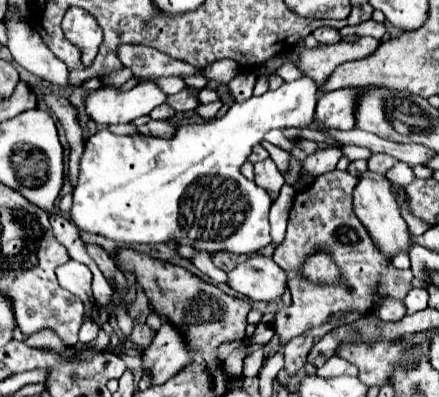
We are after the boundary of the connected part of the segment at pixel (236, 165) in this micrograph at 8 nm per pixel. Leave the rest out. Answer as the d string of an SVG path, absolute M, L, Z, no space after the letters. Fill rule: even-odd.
M303 75L291 83L283 83L277 91L267 91L261 97L251 97L241 103L233 103L223 119L211 119L203 125L183 125L173 139L157 137L123 137L109 129L101 129L85 141L85 151L79 163L79 181L75 187L75 199L71 207L71 221L87 231L97 233L113 241L125 243L165 243L175 241L181 245L195 245L209 253L257 253L271 245L269 209L271 197L263 187L241 175L241 165L251 155L255 143L263 141L263 135L271 129L307 127L315 119L317 83Z

